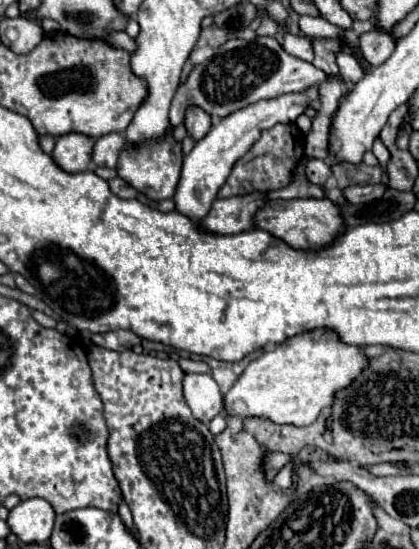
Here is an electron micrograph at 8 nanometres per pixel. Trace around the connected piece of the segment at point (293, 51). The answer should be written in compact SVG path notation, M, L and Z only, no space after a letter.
M285 33L283 49L301 61L309 61L309 63L313 61L313 45L311 45L311 39L307 39L307 37L305 37L305 41L297 41L295 35Z

